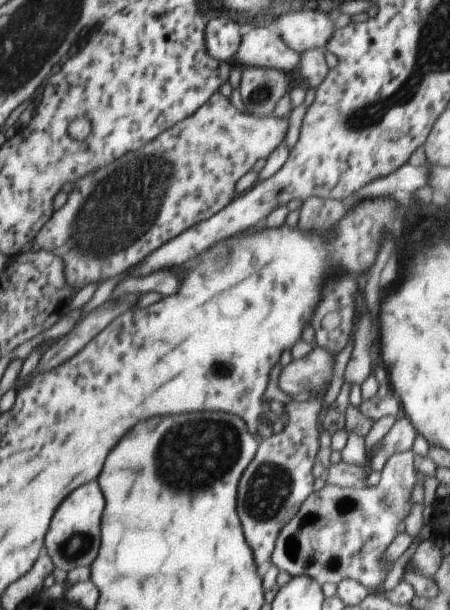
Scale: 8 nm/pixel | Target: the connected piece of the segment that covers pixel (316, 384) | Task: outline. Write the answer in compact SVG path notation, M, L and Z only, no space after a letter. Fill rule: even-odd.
M317 347L309 357L287 365L279 375L278 387L294 399L316 398L333 379L333 358L327 349Z

